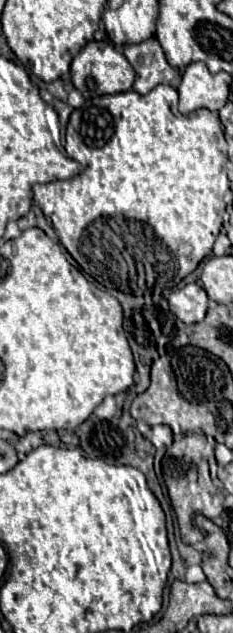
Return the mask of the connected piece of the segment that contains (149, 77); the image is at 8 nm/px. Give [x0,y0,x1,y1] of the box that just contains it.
[123,37,181,95]

